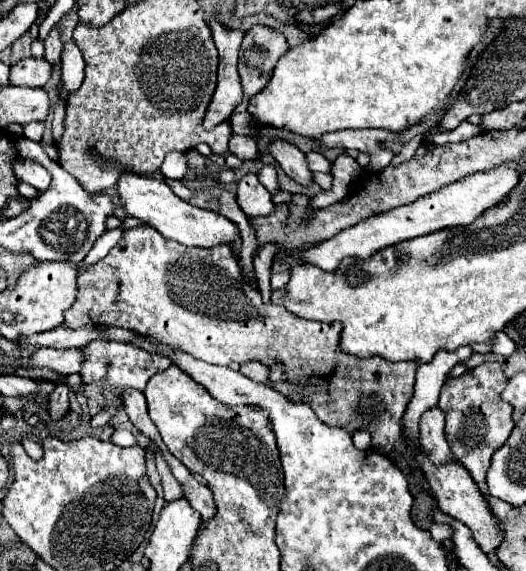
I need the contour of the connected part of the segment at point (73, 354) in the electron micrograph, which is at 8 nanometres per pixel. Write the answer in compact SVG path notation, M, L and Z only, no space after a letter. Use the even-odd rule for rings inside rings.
M39 348L31 358L31 366L49 366L63 374L75 374L81 370L83 360L81 348Z

